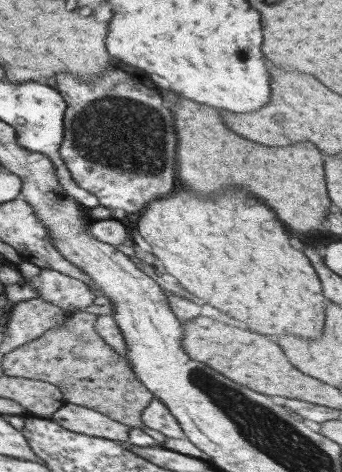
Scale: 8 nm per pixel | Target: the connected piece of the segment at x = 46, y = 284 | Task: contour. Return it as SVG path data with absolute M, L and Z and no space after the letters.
M43 268L39 275L31 278L24 279L25 282L32 285L40 294L40 299L49 302L55 306L59 306L67 315L71 311L83 311L87 309L87 306L94 304L94 300L97 296L94 291L90 289L88 284L85 284L82 280L73 278L63 274L61 271Z

